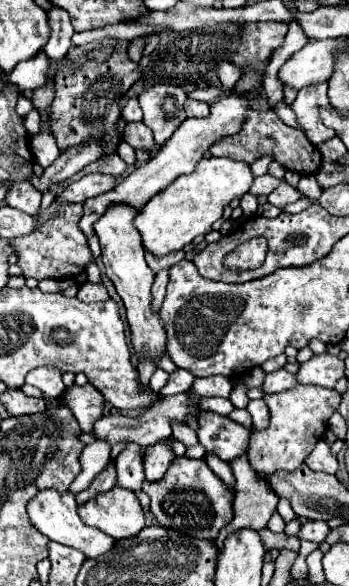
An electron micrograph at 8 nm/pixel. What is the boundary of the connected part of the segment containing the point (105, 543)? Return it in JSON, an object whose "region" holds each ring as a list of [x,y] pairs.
{"region":[[[44,489],[44,491],[36,493],[28,501],[28,507],[26,509],[28,509],[28,517],[30,517],[32,527],[36,527],[50,541],[56,541],[56,543],[74,547],[74,549],[82,551],[86,557],[92,557],[94,559],[94,557],[110,551],[112,545],[114,545],[114,539],[112,537],[104,535],[100,529],[94,529],[94,527],[88,527],[86,523],[82,523],[80,515],[78,515],[76,499],[74,499],[74,495],[70,491],[58,493],[56,489]]]}

